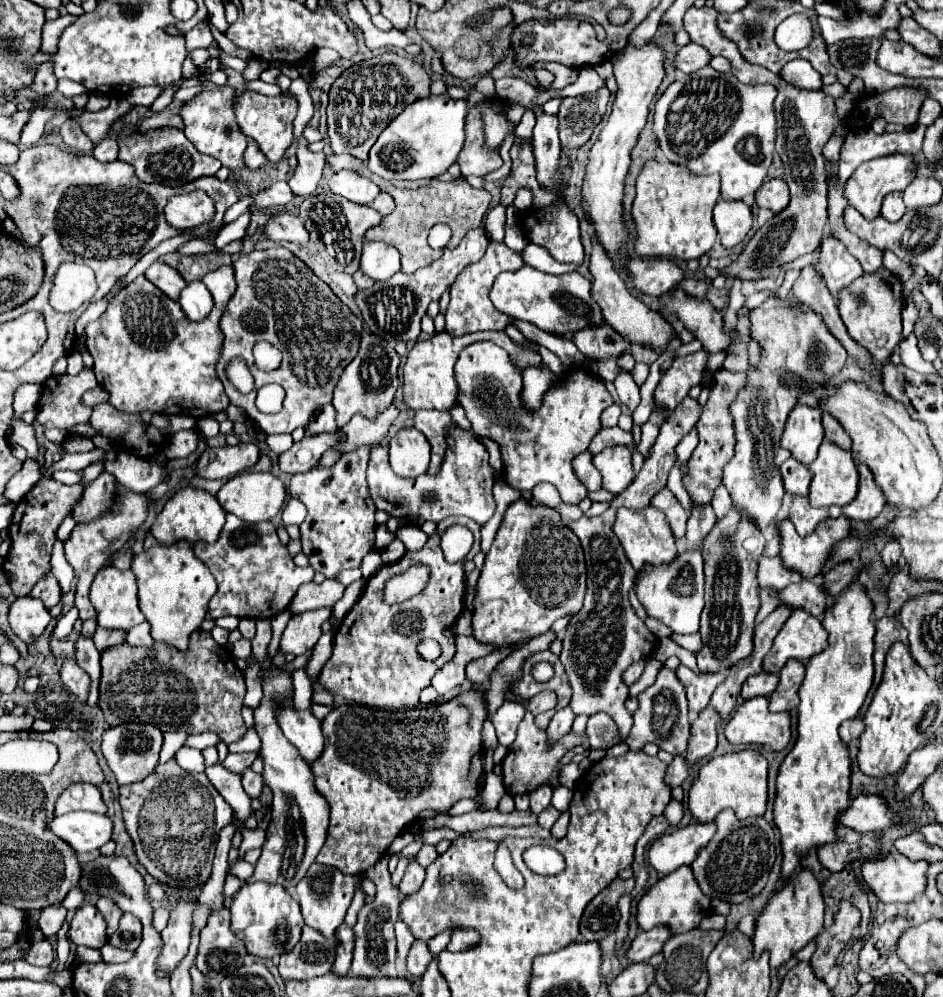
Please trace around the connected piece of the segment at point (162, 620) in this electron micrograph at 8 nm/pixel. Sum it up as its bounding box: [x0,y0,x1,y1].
[132,541,216,649]

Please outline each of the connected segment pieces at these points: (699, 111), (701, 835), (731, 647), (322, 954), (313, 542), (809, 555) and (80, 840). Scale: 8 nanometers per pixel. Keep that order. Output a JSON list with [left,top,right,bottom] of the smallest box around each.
[[654,73,776,201],[648,823,714,875],[698,507,764,673],[280,927,336,981],[290,447,376,579],[778,517,850,577],[48,811,112,853]]

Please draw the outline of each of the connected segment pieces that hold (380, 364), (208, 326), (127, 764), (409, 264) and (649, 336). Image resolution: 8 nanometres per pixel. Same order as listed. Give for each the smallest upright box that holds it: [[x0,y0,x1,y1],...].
[[334,331,400,427],[86,275,230,419],[102,723,162,785],[326,155,490,273],[588,233,676,347]]

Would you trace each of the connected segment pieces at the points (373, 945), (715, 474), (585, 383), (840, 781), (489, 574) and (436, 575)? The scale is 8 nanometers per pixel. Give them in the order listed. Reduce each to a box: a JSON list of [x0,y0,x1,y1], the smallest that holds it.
[[350,857,400,977],[684,369,746,505],[454,341,612,505],[773,579,874,882],[472,503,586,651],[318,517,480,709]]

